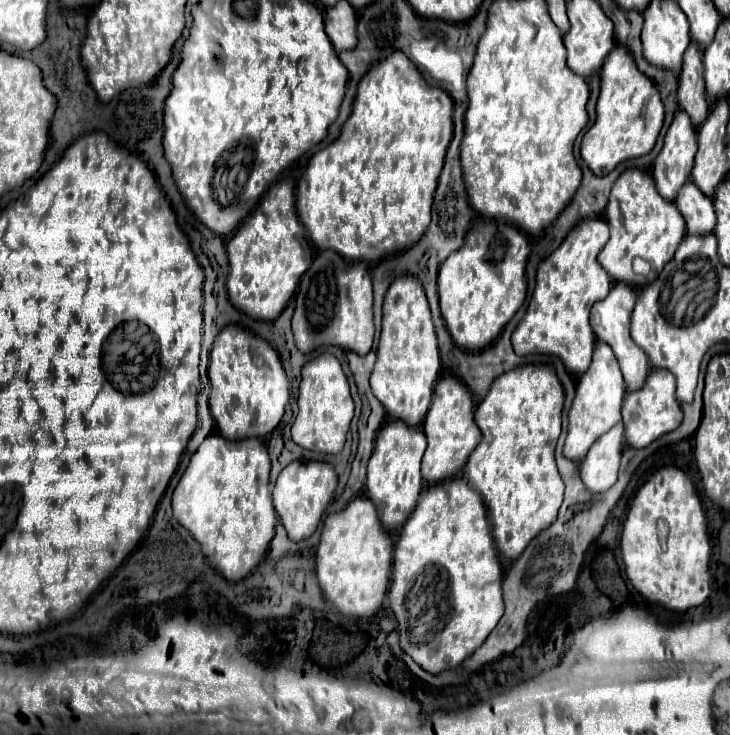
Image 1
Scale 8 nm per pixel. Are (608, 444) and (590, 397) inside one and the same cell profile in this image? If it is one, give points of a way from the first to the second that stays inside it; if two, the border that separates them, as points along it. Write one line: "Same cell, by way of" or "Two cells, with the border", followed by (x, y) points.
Two cells, with the border (578, 464), (581, 464), (581, 461), (587, 456), (589, 449), (599, 437), (607, 434), (609, 429), (622, 422)

